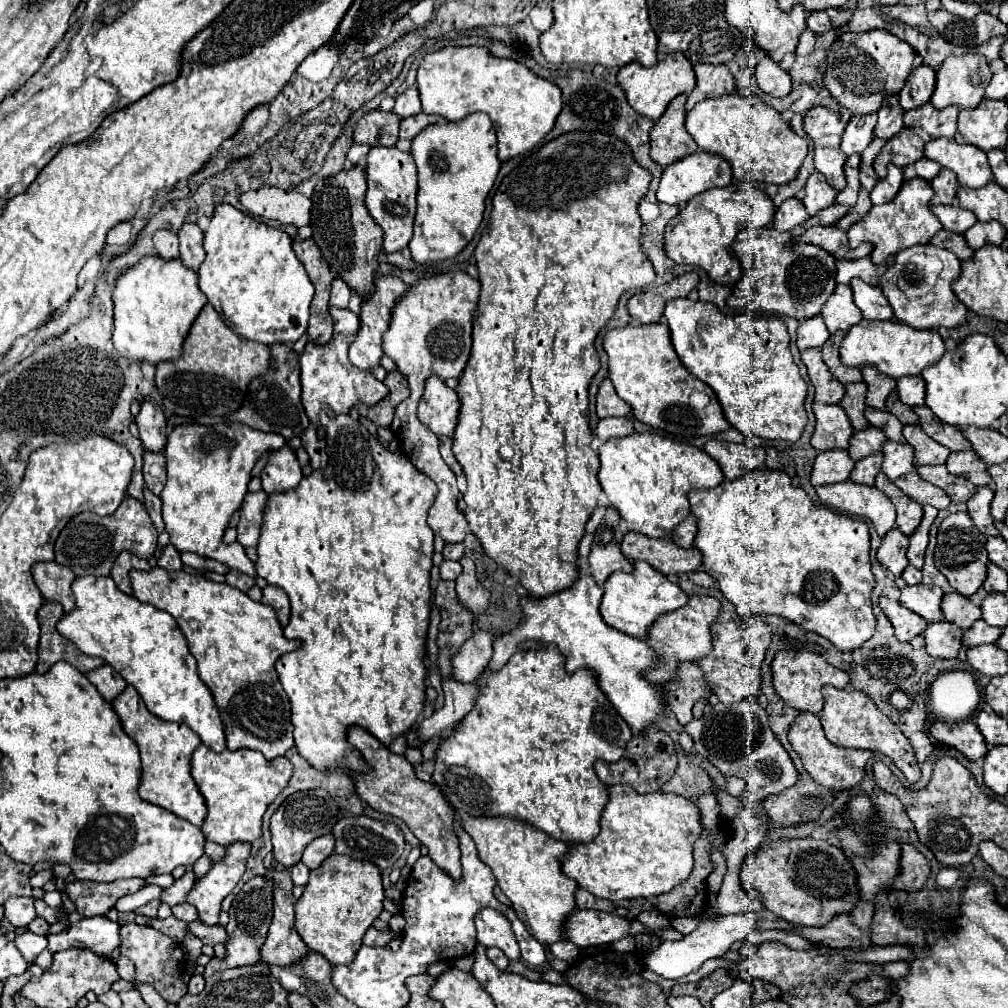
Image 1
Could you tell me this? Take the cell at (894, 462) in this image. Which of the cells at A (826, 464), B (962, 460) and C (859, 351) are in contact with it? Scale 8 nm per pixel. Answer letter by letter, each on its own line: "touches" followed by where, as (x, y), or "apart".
A: apart
B: apart
C: apart

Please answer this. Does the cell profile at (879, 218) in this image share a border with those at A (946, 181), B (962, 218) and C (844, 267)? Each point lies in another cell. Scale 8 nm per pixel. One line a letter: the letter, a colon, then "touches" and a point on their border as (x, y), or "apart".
A: touches (933, 193)
B: touches (936, 216)
C: touches (873, 261)

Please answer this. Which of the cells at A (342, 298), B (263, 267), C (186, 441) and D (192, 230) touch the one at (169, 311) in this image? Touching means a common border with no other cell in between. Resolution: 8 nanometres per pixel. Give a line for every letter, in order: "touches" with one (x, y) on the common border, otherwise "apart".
A: apart
B: touches (200, 288)
C: apart
D: touches (186, 266)

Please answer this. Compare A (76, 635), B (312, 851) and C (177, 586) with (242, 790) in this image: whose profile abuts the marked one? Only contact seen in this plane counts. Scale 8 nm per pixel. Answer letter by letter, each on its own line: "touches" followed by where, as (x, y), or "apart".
A: touches (212, 748)
B: apart
C: touches (257, 750)

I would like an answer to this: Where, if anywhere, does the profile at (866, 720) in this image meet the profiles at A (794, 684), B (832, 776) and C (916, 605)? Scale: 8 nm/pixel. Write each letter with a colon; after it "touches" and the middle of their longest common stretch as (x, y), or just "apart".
A: touches (823, 695)
B: touches (834, 743)
C: apart

